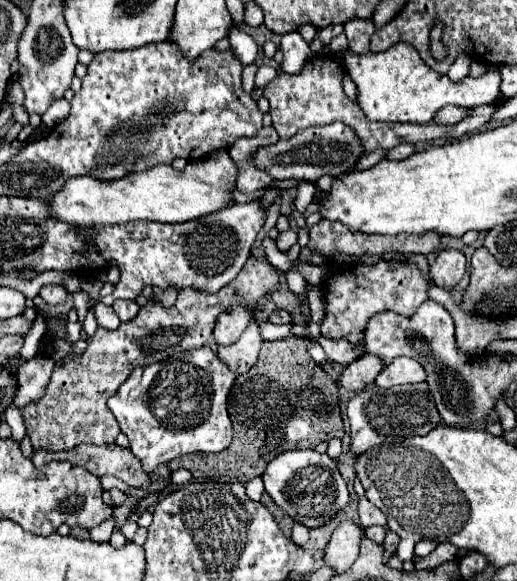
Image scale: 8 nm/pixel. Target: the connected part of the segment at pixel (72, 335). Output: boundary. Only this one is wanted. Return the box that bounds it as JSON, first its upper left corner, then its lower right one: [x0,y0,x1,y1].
[63,322,83,343]

